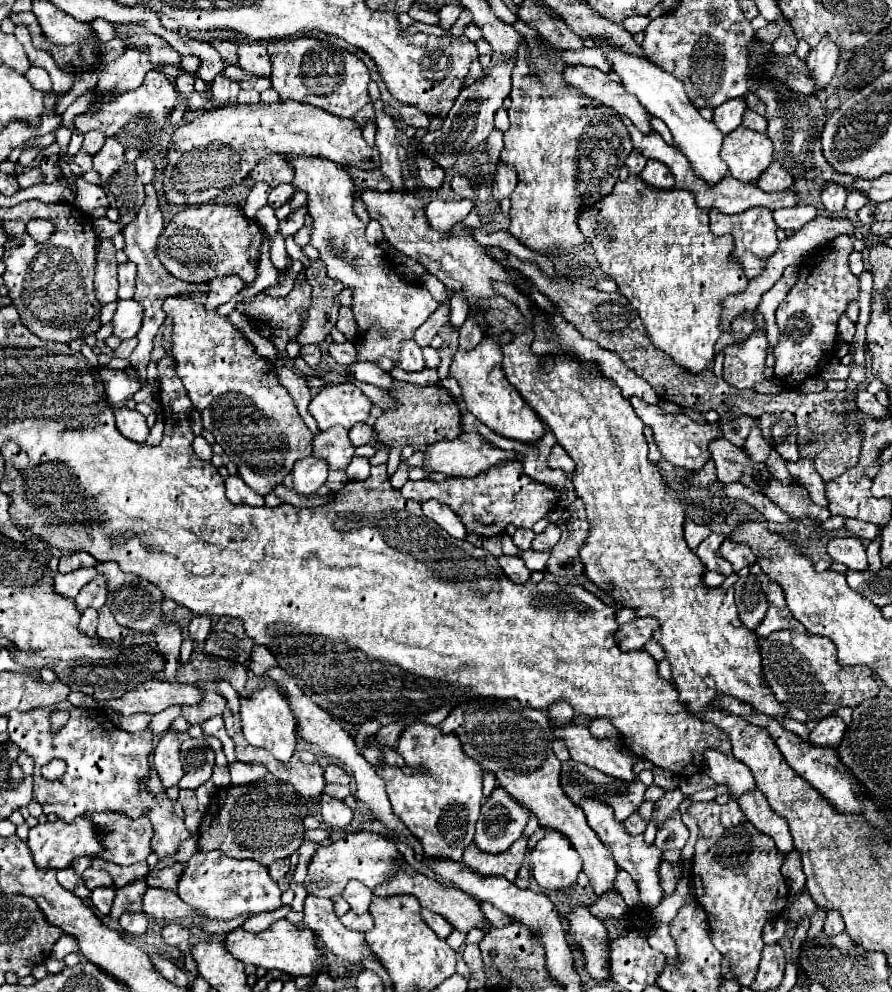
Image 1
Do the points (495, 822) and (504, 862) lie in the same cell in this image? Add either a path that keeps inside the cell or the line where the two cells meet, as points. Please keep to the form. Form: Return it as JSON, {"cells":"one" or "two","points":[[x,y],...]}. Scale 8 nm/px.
{"cells":"two","points":[[473,844],[483,853],[499,854],[509,850],[510,846],[523,836]]}

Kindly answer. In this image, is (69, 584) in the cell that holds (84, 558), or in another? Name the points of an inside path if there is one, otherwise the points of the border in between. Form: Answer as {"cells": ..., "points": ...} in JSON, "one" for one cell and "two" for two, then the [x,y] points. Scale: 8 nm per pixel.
{"cells":"two","points":[[58,573],[61,573],[61,575],[68,575],[73,571],[77,571],[77,569],[96,567]]}

